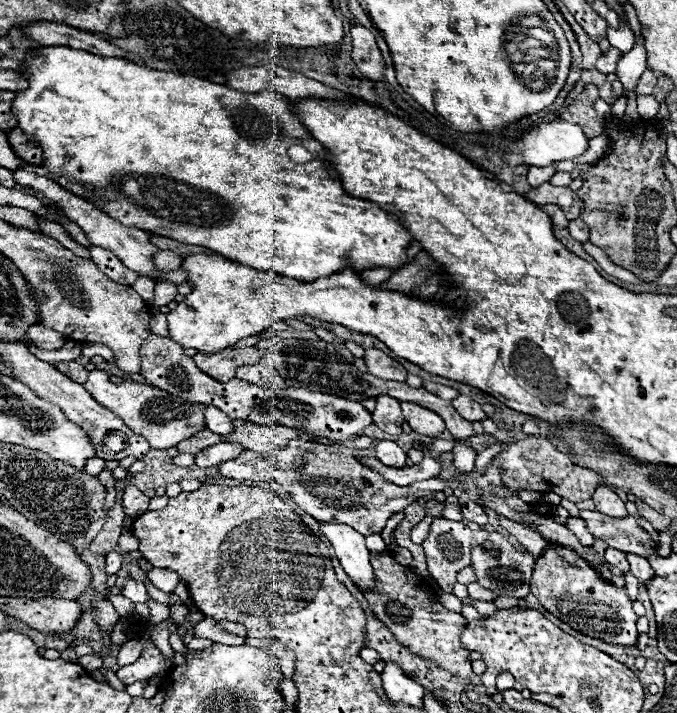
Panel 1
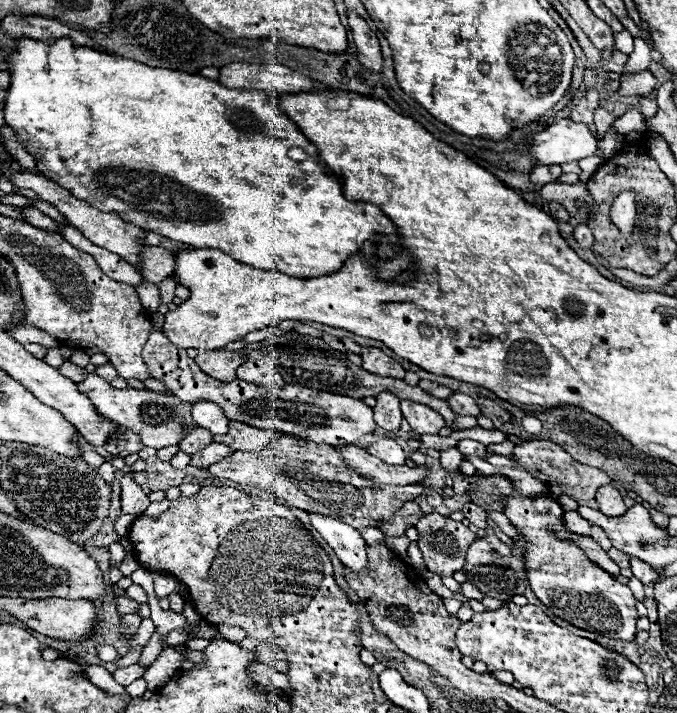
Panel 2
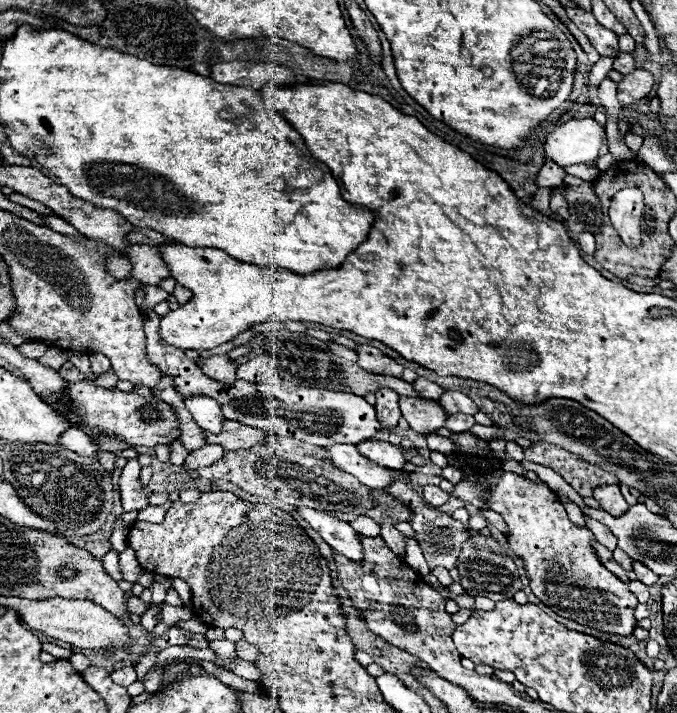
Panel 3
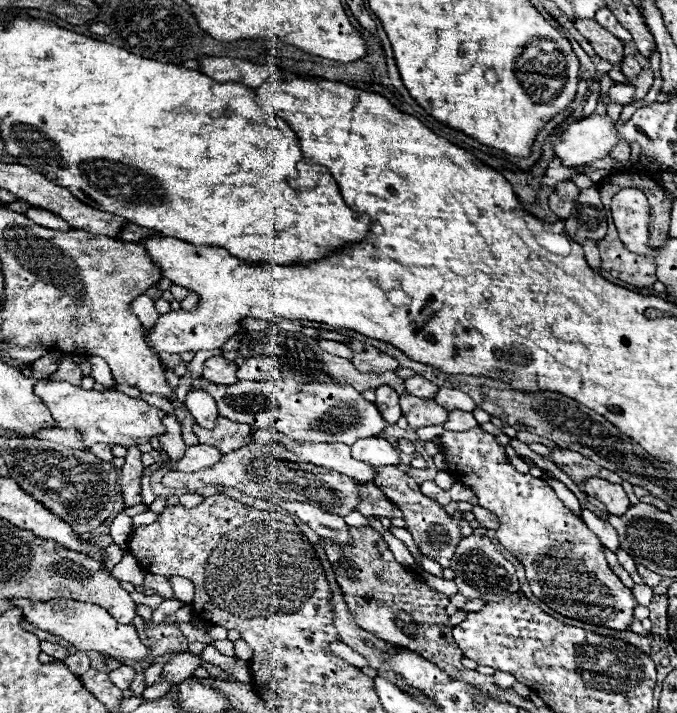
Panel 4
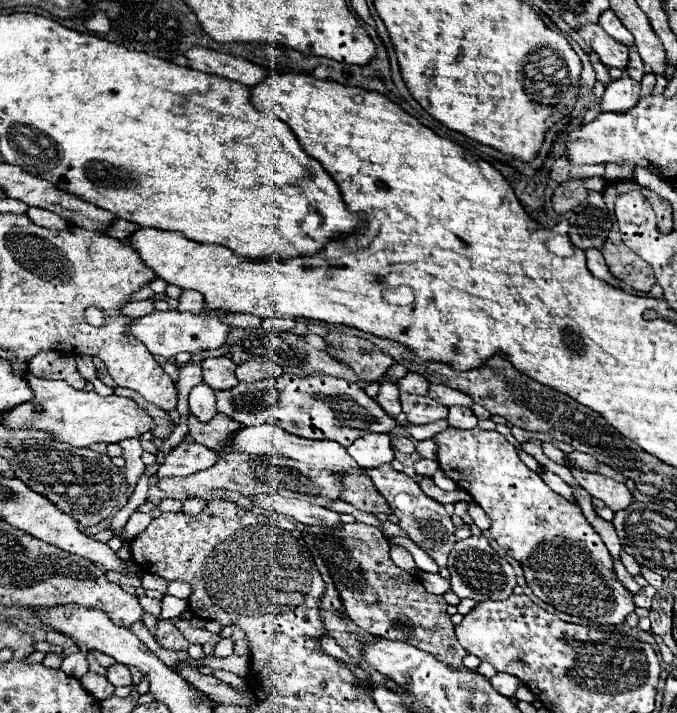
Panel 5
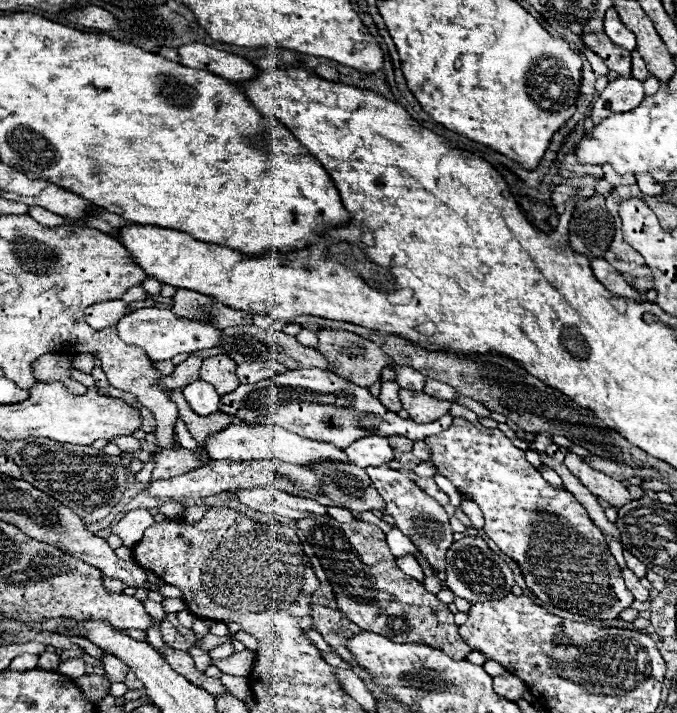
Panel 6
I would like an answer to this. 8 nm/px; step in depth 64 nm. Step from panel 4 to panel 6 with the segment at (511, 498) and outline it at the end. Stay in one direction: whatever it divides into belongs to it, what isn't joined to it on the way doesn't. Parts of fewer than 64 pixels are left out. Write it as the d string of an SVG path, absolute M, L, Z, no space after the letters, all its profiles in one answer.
M454 420L448 430L440 432L440 436L432 436L424 442L432 450L432 462L438 472L446 476L464 494L464 498L482 508L486 534L506 556L518 562L528 588L542 602L594 620L616 620L622 610L632 606L634 596L624 586L620 566L610 554L600 528L596 528L588 518L584 506L570 492L552 488L540 472L524 460L524 452L518 450L498 428L484 428L480 424L468 424L466 420Z

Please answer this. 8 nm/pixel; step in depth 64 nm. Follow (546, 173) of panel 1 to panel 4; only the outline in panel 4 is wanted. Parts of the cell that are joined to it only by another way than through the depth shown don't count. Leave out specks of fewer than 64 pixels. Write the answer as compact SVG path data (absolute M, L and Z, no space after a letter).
M554 158L554 160L548 164L548 168L546 168L544 176L542 176L542 186L556 186L556 184L568 180L568 178L574 176L574 174L576 174L576 172L574 172L572 168L562 166L560 160Z

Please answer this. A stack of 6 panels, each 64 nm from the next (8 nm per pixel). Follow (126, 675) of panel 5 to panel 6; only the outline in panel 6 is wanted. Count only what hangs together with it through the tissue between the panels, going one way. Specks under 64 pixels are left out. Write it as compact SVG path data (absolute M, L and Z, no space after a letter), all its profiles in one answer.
M104 654L102 666L106 668L106 678L110 682L124 682L126 674L128 674L128 666L124 662L120 662L116 656L112 654Z

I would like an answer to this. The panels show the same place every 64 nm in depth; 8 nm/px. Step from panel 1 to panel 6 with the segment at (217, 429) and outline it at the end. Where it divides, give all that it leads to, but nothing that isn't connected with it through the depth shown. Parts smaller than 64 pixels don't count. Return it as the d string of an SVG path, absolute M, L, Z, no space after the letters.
M202 380L188 384L182 390L182 394L188 400L190 408L200 416L210 416L212 412L218 410L218 398L220 396L216 396L216 390L210 384L204 384Z

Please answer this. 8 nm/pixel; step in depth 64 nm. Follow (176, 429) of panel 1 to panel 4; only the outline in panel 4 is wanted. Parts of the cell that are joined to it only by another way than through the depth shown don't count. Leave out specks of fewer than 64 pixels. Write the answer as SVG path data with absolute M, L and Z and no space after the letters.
M38 380L34 384L34 392L50 408L56 420L56 426L78 428L82 432L86 446L92 446L96 442L138 446L138 444L148 444L152 438L158 438L160 434L166 434L166 426L162 424L162 418L166 416L166 412L146 404L144 400L130 398L114 388L98 392L98 390L84 390L82 386L74 386L68 382Z

